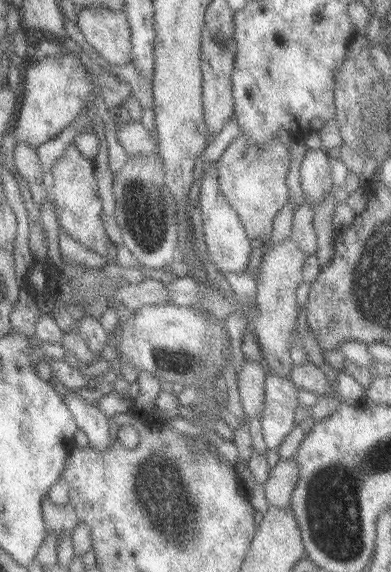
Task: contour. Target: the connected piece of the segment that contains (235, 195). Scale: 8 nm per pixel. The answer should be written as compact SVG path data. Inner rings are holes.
M239 133L213 163L219 192L240 218L247 238L253 244L259 244L261 248L267 246L271 238L273 217L288 201L285 175L290 165L290 154L287 148L275 136L262 148L249 146L244 136Z

